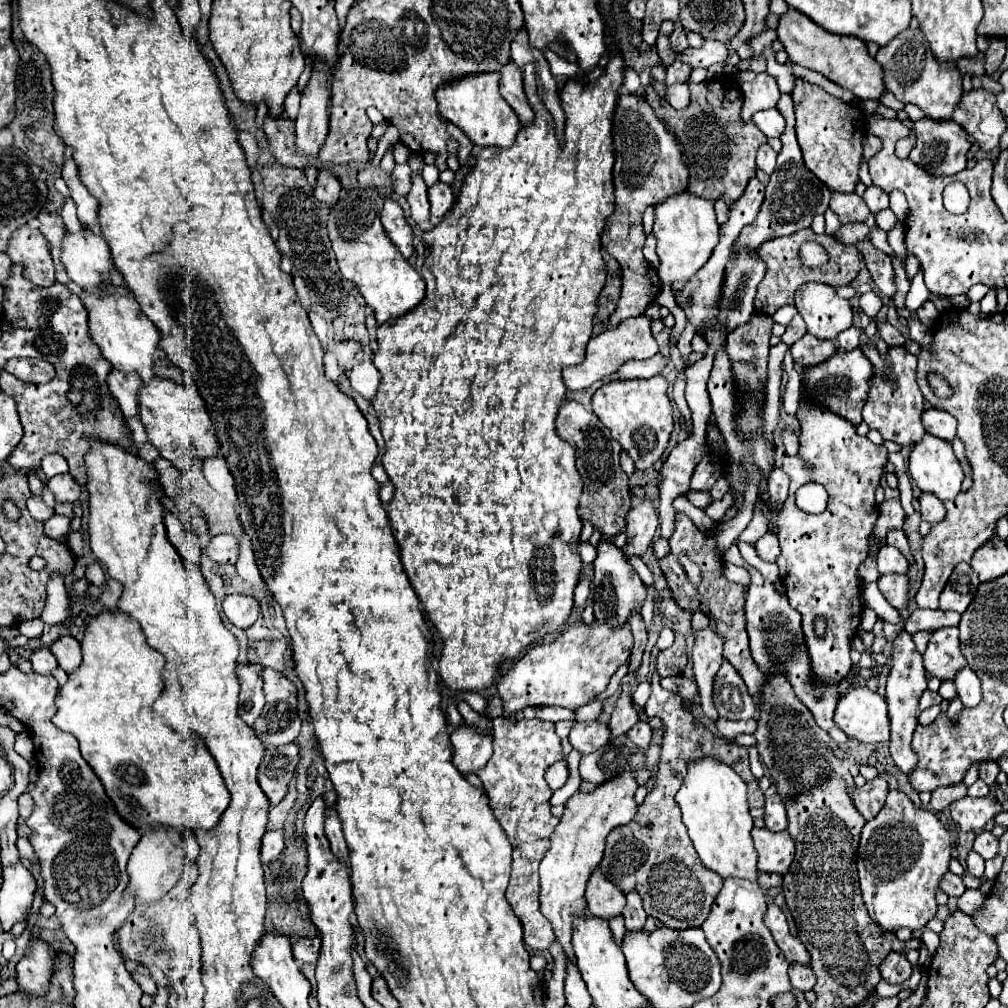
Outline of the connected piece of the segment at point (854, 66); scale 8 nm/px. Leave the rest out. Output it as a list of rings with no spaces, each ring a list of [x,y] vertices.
[[[789,8],[779,18],[777,38],[781,40],[791,62],[821,72],[835,84],[851,90],[861,100],[881,98],[881,92],[885,88],[883,70],[881,70],[879,62],[869,56],[863,40],[857,40],[855,36],[839,36],[833,32],[827,32],[825,28],[817,26],[809,16],[801,14],[799,10],[793,10],[793,8]]]

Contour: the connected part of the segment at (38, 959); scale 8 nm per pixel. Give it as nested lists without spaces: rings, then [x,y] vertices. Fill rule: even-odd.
[[[39,940],[35,942],[17,964],[19,990],[29,996],[45,996],[49,992],[51,974],[51,950]]]

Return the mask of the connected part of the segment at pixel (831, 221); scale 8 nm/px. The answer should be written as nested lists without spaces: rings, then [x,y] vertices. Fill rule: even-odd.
[[[828,209],[825,212],[824,217],[826,223],[825,233],[829,235],[834,235],[841,226],[838,216],[832,210]]]

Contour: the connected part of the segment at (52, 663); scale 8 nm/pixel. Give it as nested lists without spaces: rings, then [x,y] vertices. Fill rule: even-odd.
[[[47,648],[35,650],[31,656],[31,664],[33,664],[33,672],[39,672],[43,676],[49,676],[57,668],[57,660],[51,654],[51,650],[47,650]]]

